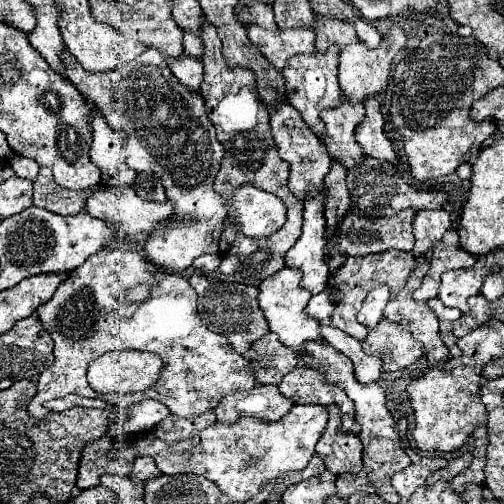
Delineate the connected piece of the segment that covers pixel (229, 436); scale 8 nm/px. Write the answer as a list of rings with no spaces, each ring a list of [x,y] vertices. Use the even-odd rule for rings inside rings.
[[[294,405],[282,419],[278,421],[260,421],[254,417],[244,417],[232,425],[222,425],[216,421],[214,425],[202,429],[192,439],[168,443],[156,439],[152,433],[140,433],[132,439],[120,441],[116,449],[108,451],[110,457],[124,457],[126,461],[134,461],[140,457],[154,459],[160,473],[176,475],[176,473],[196,473],[216,483],[222,493],[234,501],[244,503],[256,497],[262,487],[278,477],[284,477],[294,471],[302,471],[308,461],[314,457],[314,447],[324,433],[328,423],[328,411],[322,405]]]

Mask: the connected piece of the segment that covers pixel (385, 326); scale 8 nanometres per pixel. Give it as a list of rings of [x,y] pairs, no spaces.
[[[382,319],[374,329],[368,331],[364,351],[384,361],[382,371],[398,371],[412,365],[424,355],[424,347],[404,329],[388,319]]]

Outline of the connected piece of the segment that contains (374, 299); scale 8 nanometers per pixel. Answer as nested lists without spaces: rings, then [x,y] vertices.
[[[378,285],[376,289],[372,289],[362,303],[362,309],[358,313],[358,321],[366,327],[374,327],[382,319],[382,311],[388,303],[388,297],[390,297],[388,285]]]

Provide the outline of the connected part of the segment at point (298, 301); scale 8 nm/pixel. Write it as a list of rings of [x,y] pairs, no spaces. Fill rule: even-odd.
[[[284,267],[280,273],[264,279],[260,283],[260,295],[258,295],[258,301],[260,301],[260,307],[266,315],[266,321],[270,325],[270,331],[278,335],[280,343],[284,343],[288,349],[292,349],[294,353],[302,355],[306,345],[312,341],[312,343],[318,343],[318,345],[324,345],[326,341],[322,341],[320,337],[320,323],[314,321],[314,317],[308,317],[304,313],[308,301],[310,301],[310,293],[306,289],[300,289],[300,269],[290,269],[290,267]]]

